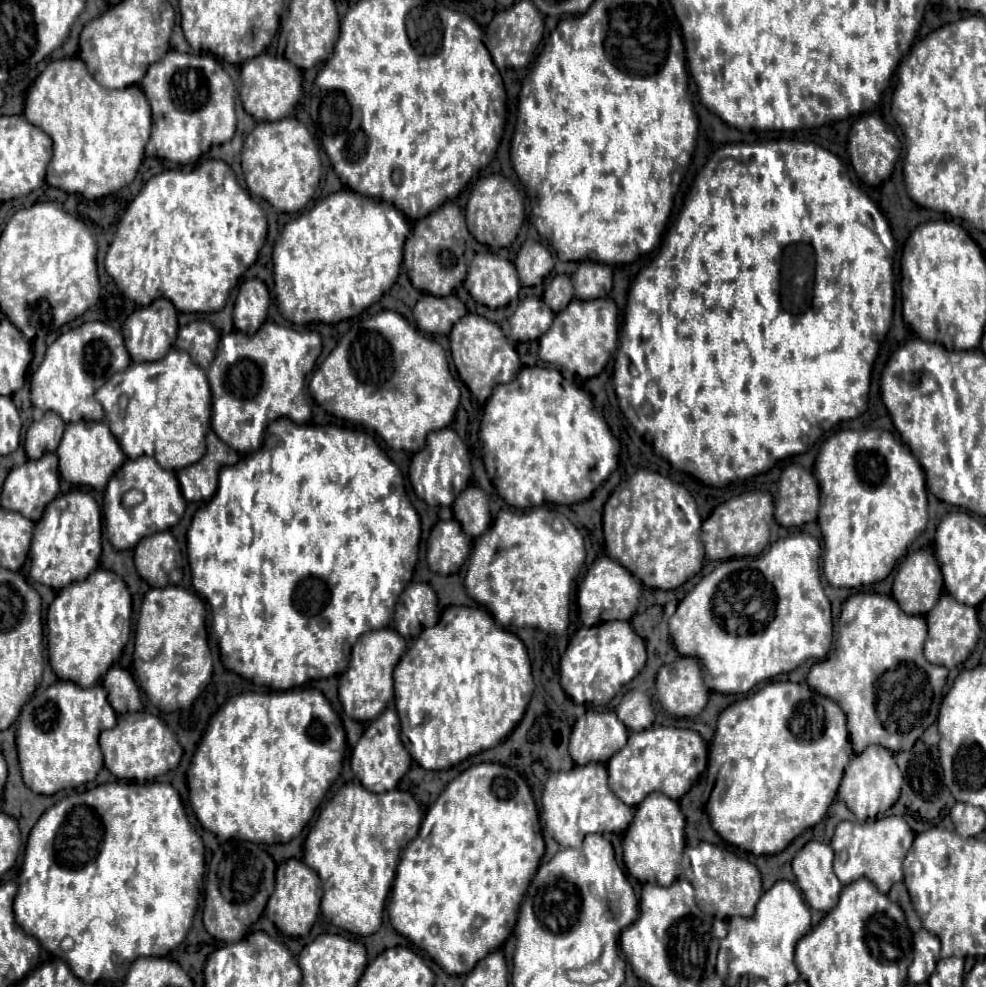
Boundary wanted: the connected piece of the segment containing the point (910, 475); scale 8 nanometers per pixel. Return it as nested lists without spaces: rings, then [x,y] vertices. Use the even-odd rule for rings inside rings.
[[[881,429],[841,430],[827,438],[815,460],[813,474],[821,490],[819,528],[823,544],[823,576],[837,588],[859,588],[885,580],[907,546],[927,526],[925,472],[907,444],[895,442],[891,432]]]

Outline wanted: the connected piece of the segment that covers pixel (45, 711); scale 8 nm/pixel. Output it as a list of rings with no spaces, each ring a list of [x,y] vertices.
[[[55,682],[39,696],[33,696],[19,716],[17,752],[23,782],[35,794],[55,794],[63,788],[75,788],[93,782],[103,768],[99,732],[111,729],[117,714],[107,702],[103,686],[79,688],[73,682]]]

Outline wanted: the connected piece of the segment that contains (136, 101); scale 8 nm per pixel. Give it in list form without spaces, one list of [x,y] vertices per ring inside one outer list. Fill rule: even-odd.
[[[61,58],[47,64],[29,88],[25,118],[53,140],[47,182],[63,192],[97,200],[129,186],[143,160],[151,130],[151,106],[139,86],[107,90],[95,82],[81,58]]]

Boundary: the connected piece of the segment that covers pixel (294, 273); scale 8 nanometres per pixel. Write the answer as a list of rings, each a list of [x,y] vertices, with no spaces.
[[[339,190],[317,202],[299,218],[285,224],[281,236],[275,242],[273,280],[279,312],[293,324],[337,324],[341,320],[359,316],[395,284],[401,270],[403,246],[410,231],[405,214],[395,206],[361,196],[351,190]]]

